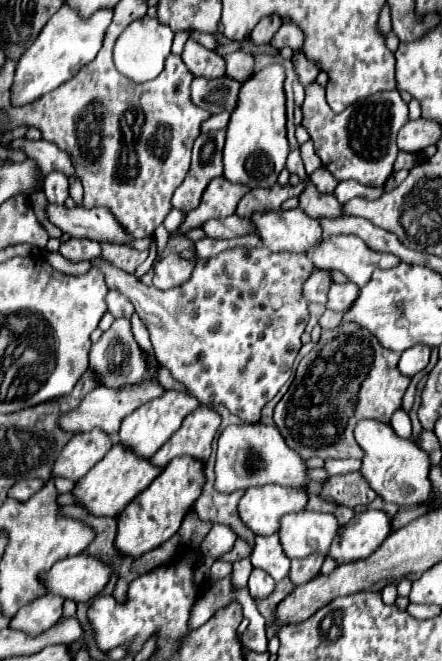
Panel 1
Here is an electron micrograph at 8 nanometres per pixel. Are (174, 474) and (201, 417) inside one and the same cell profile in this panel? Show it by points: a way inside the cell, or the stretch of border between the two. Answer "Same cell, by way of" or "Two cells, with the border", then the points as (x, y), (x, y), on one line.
Two cells, with the border (162, 470), (174, 458), (182, 456), (189, 456), (192, 457), (192, 460), (204, 463)

